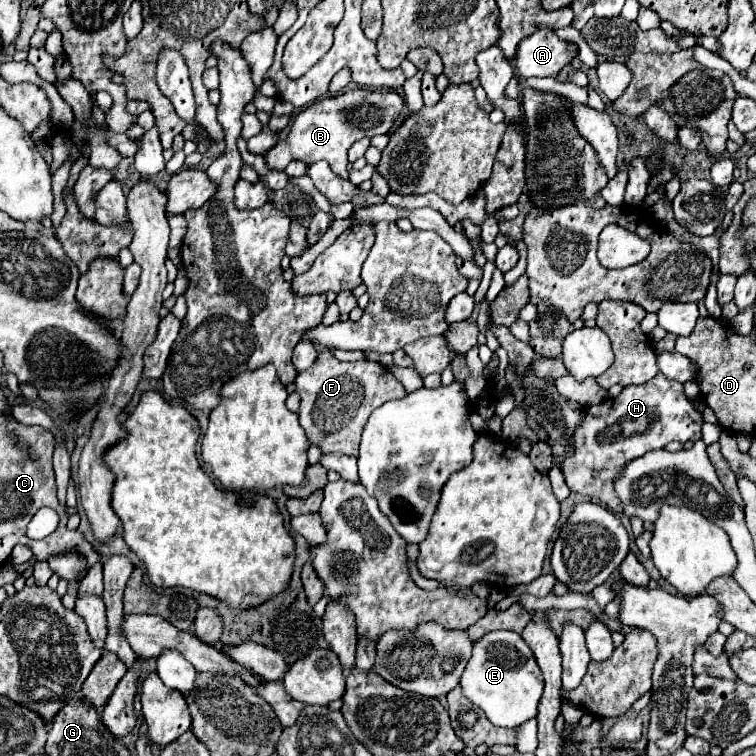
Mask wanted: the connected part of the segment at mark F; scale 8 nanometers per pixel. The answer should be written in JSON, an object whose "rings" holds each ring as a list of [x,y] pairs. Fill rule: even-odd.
{"rings":[[[322,349],[314,365],[308,371],[298,373],[294,385],[300,395],[300,425],[310,443],[318,445],[322,453],[344,453],[354,457],[358,455],[360,435],[370,413],[386,401],[402,399],[406,395],[404,387],[382,363],[344,363],[338,361],[330,349]]]}

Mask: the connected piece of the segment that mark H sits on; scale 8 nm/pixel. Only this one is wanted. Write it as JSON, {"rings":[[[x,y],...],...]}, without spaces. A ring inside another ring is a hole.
{"rings":[[[660,373],[642,385],[624,387],[624,391],[616,399],[606,399],[606,403],[588,407],[582,423],[576,427],[574,435],[568,441],[572,447],[572,453],[566,455],[558,467],[562,469],[566,483],[574,493],[592,497],[592,499],[604,503],[610,511],[620,513],[622,507],[612,489],[612,479],[624,467],[624,463],[628,463],[630,459],[642,457],[644,453],[648,453],[652,449],[664,449],[666,443],[670,443],[670,441],[680,441],[680,443],[684,443],[688,439],[698,441],[702,437],[700,427],[702,427],[702,415],[696,411],[692,401],[684,395],[684,385],[678,381],[670,381]]]}

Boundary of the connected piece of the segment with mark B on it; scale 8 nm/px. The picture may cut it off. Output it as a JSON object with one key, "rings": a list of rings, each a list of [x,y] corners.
{"rings":[[[354,89],[346,91],[338,97],[324,97],[304,107],[296,119],[292,119],[290,133],[284,141],[276,143],[270,151],[266,151],[264,159],[270,169],[284,171],[290,161],[316,163],[320,159],[328,161],[330,169],[348,179],[348,149],[364,139],[380,133],[388,133],[392,127],[392,119],[402,111],[402,97],[396,91],[364,91]]]}

